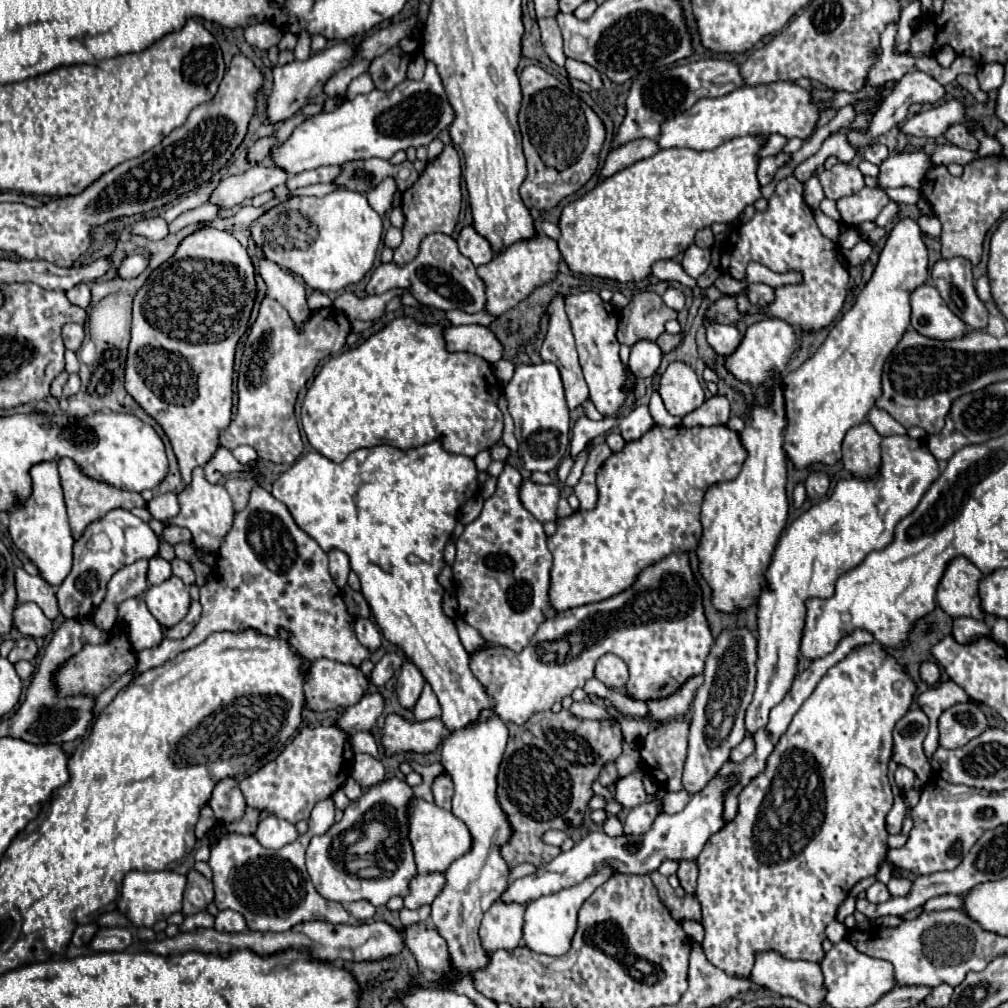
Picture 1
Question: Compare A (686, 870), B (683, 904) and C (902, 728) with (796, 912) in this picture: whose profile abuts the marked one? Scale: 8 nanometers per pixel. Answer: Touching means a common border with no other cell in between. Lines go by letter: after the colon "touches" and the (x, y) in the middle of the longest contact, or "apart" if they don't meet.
A: touches (697, 876)
B: touches (700, 906)
C: touches (893, 729)

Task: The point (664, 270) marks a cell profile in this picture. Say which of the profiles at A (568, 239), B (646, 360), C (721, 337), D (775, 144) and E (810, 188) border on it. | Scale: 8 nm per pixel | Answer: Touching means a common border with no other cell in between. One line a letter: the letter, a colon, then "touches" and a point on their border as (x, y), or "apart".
A: touches (658, 260)
B: apart
C: apart
D: apart
E: apart

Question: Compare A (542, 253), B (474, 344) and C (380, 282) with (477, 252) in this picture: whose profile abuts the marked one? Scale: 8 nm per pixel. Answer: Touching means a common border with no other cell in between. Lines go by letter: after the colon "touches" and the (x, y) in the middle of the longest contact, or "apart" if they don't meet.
A: touches (487, 262)
B: apart
C: touches (465, 256)

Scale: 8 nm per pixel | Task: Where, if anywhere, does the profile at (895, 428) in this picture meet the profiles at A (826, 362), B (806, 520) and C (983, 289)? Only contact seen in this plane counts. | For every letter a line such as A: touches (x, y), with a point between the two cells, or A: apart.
A: touches (869, 411)
B: touches (894, 434)
C: apart

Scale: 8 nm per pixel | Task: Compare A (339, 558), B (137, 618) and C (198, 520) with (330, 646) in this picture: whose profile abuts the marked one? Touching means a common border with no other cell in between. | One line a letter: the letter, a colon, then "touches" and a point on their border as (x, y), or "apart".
A: touches (330, 574)
B: touches (152, 646)
C: touches (226, 534)

